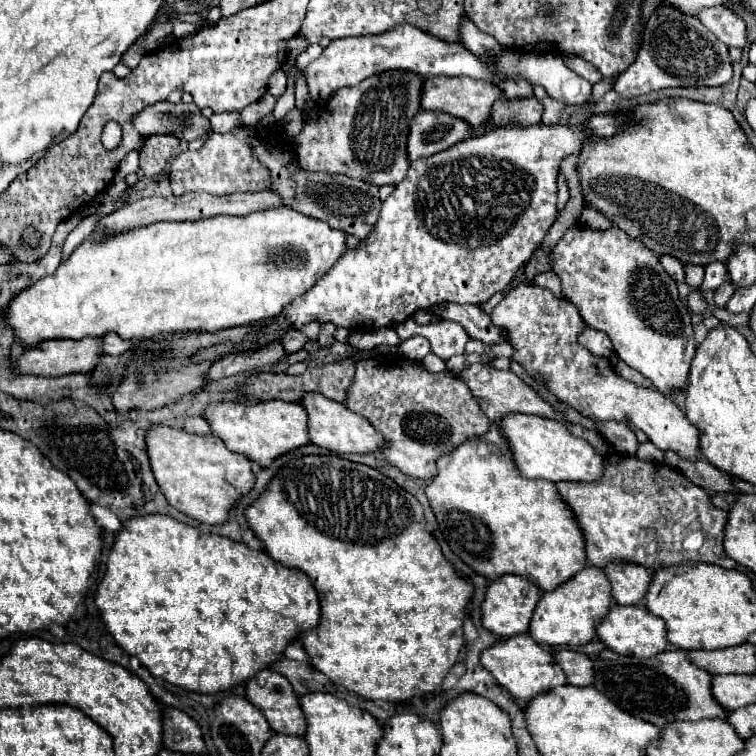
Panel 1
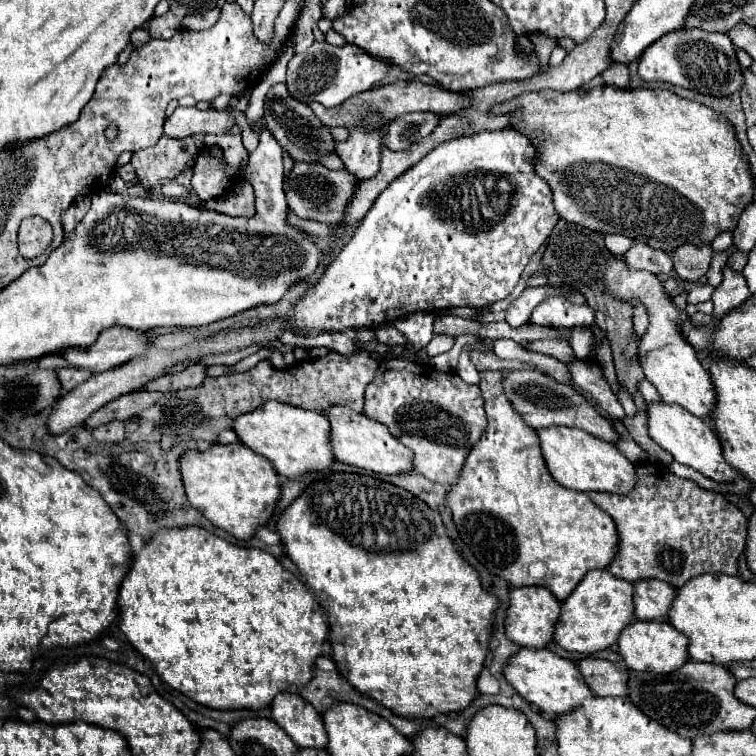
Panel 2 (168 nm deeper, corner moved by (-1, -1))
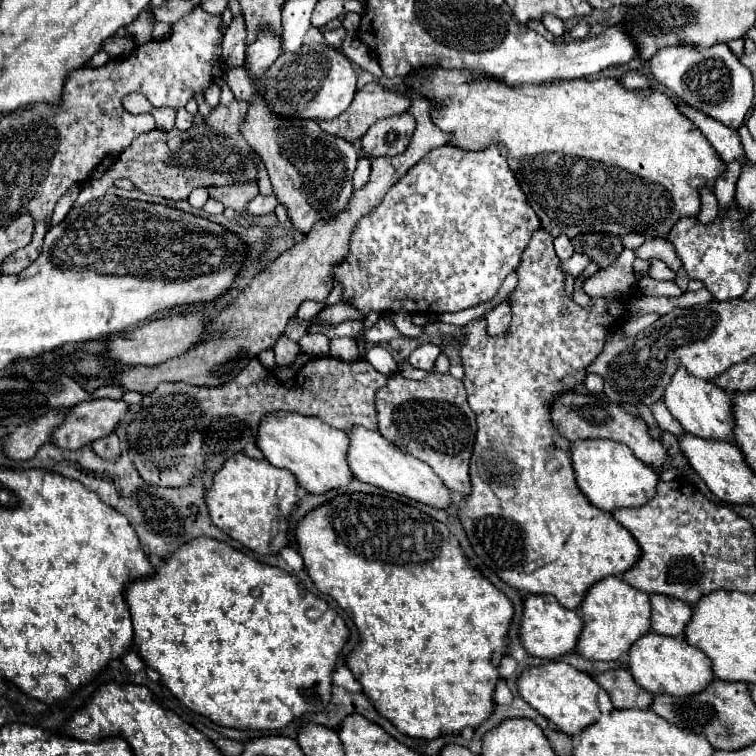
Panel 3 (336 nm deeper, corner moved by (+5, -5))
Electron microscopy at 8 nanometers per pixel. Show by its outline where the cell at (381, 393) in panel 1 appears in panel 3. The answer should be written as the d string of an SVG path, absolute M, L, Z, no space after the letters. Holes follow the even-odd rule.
M399 373L389 375L387 385L375 393L379 433L413 457L431 465L449 491L469 495L469 457L475 443L475 413L467 403L465 385L451 373L433 373L423 381L411 381Z

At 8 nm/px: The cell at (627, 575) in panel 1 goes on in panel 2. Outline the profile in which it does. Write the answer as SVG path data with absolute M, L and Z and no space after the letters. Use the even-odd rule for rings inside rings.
M657 579L635 581L635 617L639 621L665 621L677 591Z

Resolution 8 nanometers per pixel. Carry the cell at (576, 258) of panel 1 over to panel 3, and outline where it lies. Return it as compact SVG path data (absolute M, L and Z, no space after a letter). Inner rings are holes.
M679 367L675 371L675 375L671 377L671 383L667 385L667 389L663 393L663 403L687 433L705 437L705 439L711 439L711 437L729 439L731 437L731 431L733 431L731 395L711 381L695 379L691 373L685 371L685 367Z

